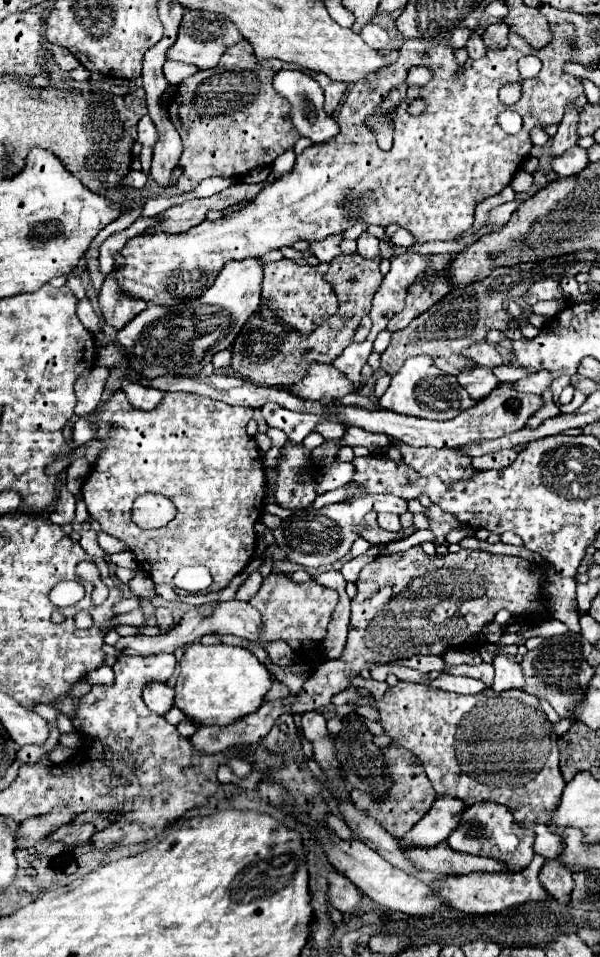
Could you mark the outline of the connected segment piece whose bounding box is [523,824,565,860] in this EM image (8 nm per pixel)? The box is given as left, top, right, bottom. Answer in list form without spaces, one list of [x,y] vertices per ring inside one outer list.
[[[523,824],[523,826],[535,830],[535,836],[537,836],[533,844],[535,854],[545,856],[547,860],[555,860],[565,852],[565,842],[549,828],[549,824]]]

